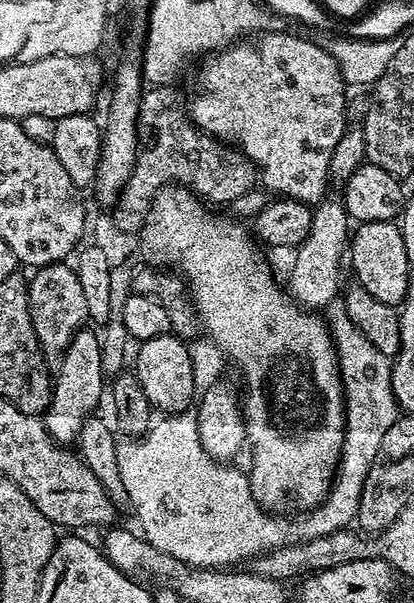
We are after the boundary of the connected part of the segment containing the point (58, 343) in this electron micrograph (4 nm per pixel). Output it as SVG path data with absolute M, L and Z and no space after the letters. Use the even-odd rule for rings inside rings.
M68 263L47 264L32 275L28 279L27 300L34 333L44 355L58 357L70 347L72 336L87 322L90 297L81 287L76 269Z

